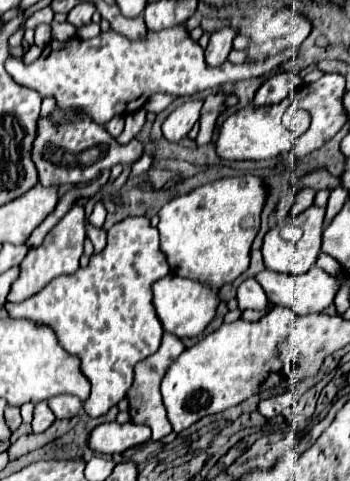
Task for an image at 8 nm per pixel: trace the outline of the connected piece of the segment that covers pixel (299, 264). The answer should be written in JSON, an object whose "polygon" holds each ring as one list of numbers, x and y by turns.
{"polygon":[[311,205,309,209,305,209,299,215,299,227,303,229,303,237,295,243,295,245,284,241,280,237,280,228,278,226,272,228,265,239,263,239,263,259,267,269,271,271,279,271,279,273,291,273,291,275,299,275,311,269,311,265,315,263,319,251,321,251,321,231,323,231,323,219,325,219,325,207,317,207]]}

